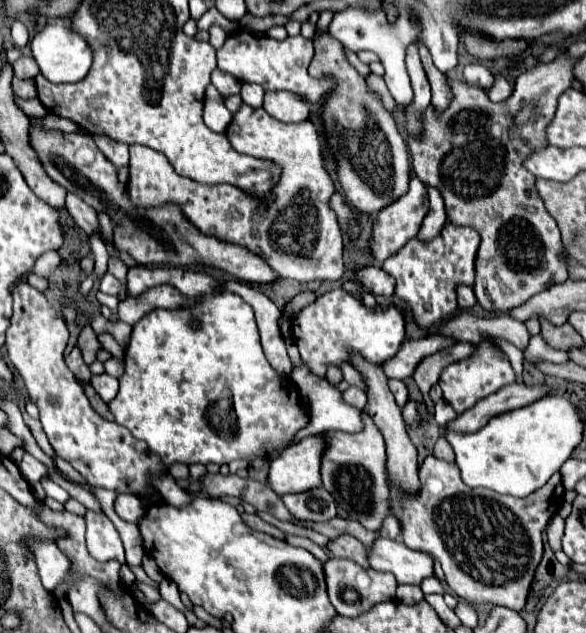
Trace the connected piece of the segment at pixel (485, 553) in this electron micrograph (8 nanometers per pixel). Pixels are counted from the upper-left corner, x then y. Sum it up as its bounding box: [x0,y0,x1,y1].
[392,456,564,612]

